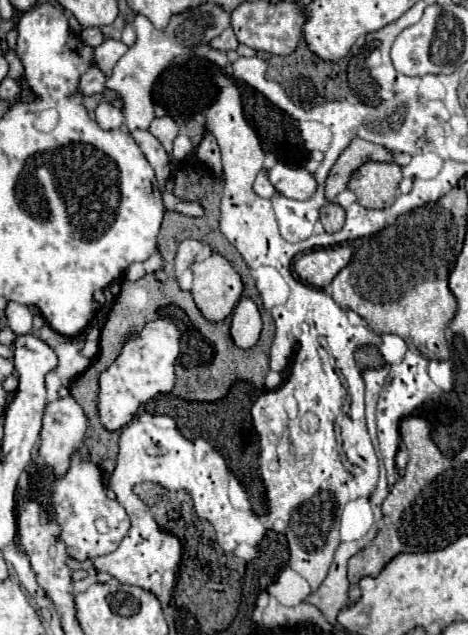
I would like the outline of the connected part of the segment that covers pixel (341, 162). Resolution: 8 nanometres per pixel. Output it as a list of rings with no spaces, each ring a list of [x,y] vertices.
[[[354,139],[338,157],[338,161],[334,163],[334,167],[330,169],[330,175],[326,179],[326,189],[324,189],[324,197],[328,201],[332,201],[338,193],[342,193],[348,187],[348,181],[352,177],[352,173],[362,167],[368,161],[392,161],[392,153],[380,145],[368,143],[364,139]]]

